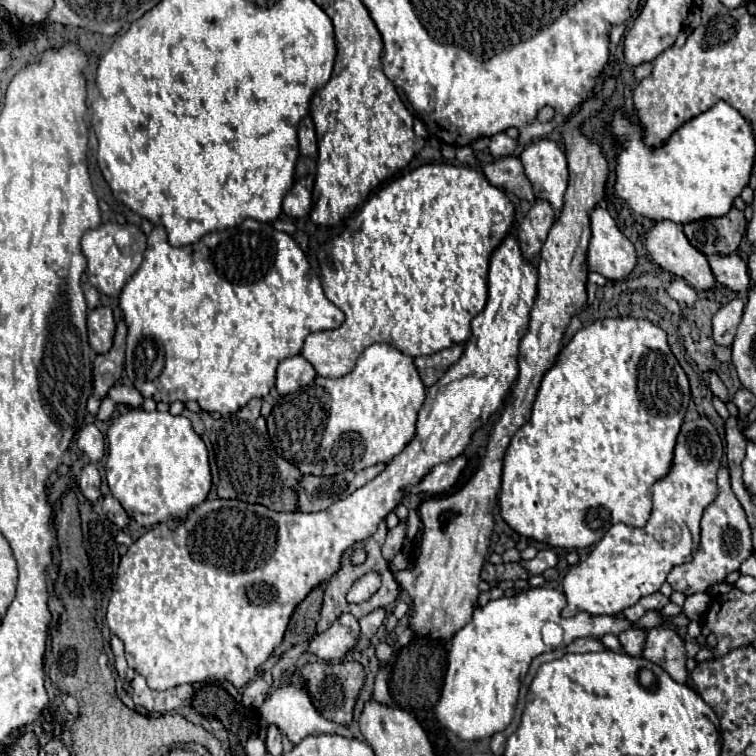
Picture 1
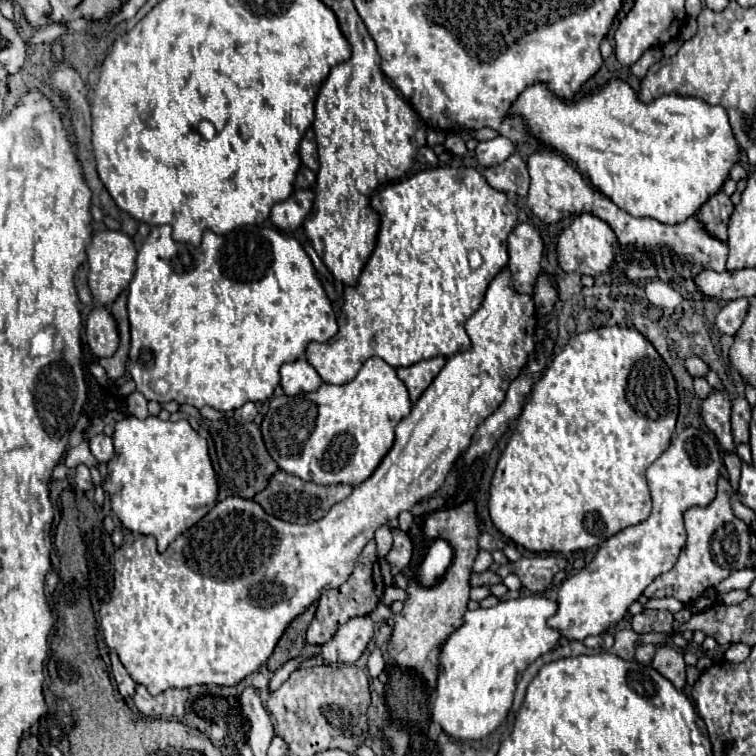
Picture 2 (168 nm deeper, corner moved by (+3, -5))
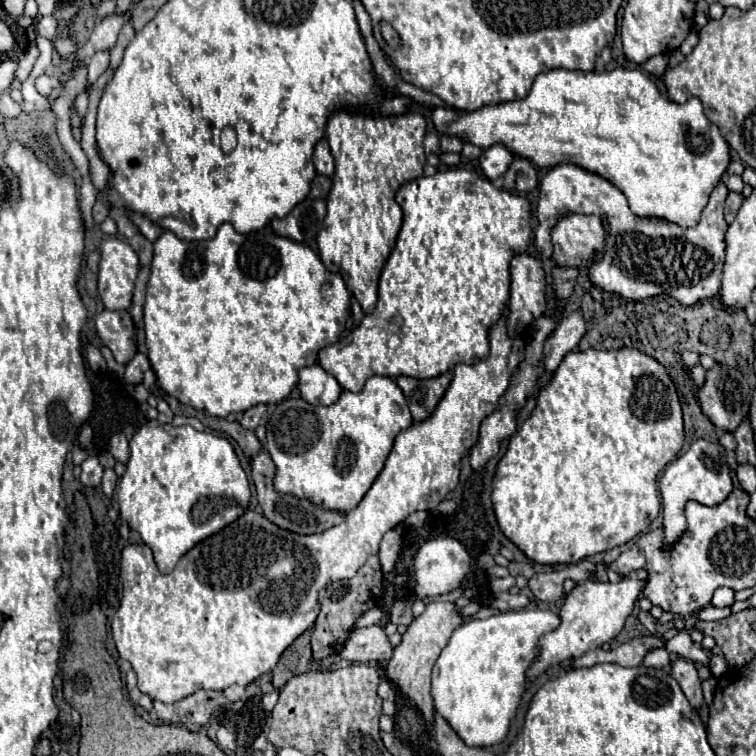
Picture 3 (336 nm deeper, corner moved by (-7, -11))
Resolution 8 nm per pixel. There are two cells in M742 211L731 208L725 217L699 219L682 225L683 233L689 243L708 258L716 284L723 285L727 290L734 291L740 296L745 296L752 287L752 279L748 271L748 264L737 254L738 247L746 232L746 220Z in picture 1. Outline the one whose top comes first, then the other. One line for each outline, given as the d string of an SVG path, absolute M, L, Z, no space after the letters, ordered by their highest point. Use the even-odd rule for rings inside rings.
M733 206L725 217L690 221L682 225L682 230L689 243L707 258L712 255L734 255L746 232L745 219L743 212Z
M712 255L708 258L716 284L723 285L727 290L745 296L752 287L752 279L748 271L748 264L740 255Z

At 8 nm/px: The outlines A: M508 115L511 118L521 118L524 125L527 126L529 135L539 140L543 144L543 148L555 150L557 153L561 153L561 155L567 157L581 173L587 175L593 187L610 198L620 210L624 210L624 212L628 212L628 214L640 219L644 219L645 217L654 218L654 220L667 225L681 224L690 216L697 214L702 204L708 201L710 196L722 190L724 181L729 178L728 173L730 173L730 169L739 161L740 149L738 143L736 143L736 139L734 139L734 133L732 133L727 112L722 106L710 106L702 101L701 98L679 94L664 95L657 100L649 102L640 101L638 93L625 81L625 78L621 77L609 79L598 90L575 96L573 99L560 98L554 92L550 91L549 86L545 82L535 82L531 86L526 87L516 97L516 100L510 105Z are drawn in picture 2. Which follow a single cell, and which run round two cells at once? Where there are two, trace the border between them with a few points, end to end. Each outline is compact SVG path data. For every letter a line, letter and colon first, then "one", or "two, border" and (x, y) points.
A: one

